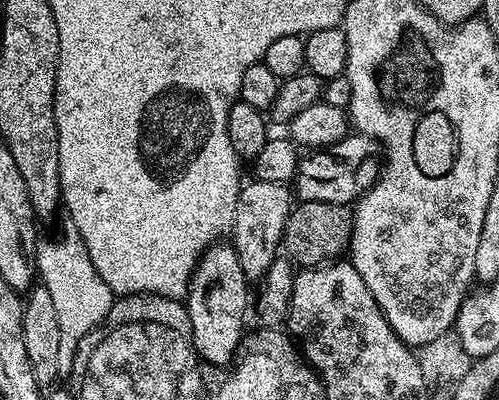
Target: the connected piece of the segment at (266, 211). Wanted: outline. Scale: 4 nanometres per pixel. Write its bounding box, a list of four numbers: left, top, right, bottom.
[229,178,293,282]

